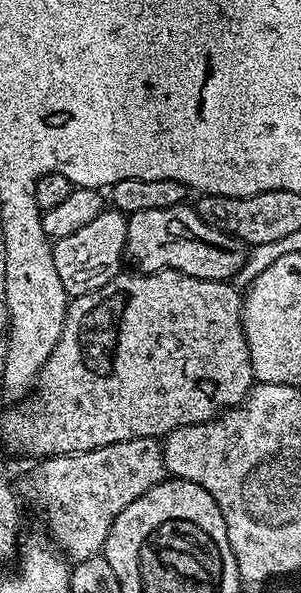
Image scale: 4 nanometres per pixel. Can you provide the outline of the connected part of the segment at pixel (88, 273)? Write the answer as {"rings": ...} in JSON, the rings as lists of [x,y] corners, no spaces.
{"rings":[[[110,206],[100,214],[96,214],[96,218],[92,218],[92,222],[88,222],[88,226],[76,230],[76,234],[68,234],[68,238],[53,241],[56,274],[60,274],[60,282],[64,286],[67,297],[73,298],[88,294],[92,290],[112,282],[112,278],[123,271],[122,260],[124,261],[126,256],[126,239],[128,238],[127,219],[127,213],[119,212],[117,208]]]}

